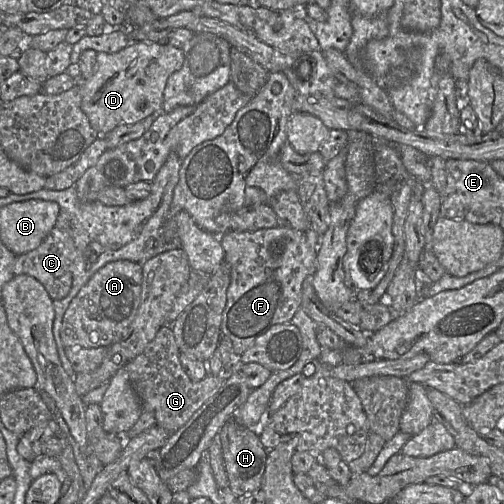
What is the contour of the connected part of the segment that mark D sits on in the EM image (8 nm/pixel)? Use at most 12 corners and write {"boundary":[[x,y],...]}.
{"boundary":[[180,48],[97,52],[81,109],[105,136],[162,112]]}

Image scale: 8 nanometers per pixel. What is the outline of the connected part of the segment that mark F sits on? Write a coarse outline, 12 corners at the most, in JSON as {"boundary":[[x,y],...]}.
{"boundary":[[222,234],[221,333],[241,356],[291,323],[320,235]]}

